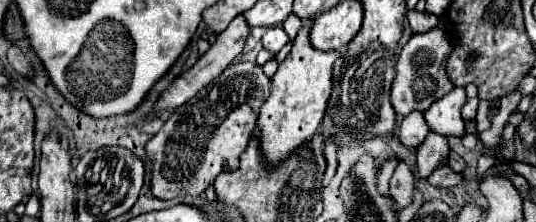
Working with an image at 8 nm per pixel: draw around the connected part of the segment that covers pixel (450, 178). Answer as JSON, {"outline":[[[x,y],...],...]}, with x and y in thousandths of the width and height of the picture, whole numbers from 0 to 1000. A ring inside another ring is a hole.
{"outline":[[[823,743],[823,752],[815,752],[815,761],[797,797],[797,815],[800,815],[804,833],[812,833],[812,842],[841,851],[841,842],[849,842],[853,824],[864,815],[864,788],[849,779],[849,770],[845,770],[841,752],[834,752],[834,743]]]}

